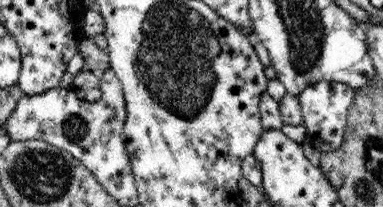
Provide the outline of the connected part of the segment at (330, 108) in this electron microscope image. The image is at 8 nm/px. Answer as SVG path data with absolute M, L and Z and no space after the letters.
M321 80L305 88L297 97L306 127L306 140L323 153L339 148L347 128L348 110L353 102L354 88L342 82Z

